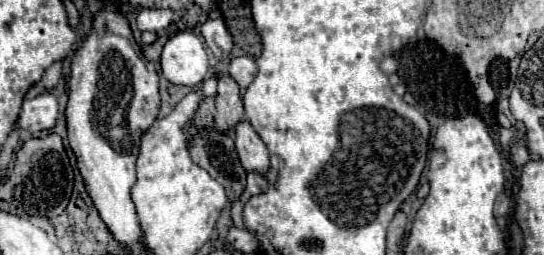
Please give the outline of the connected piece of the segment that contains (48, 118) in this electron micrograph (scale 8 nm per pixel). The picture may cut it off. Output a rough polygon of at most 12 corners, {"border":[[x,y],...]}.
{"border":[[57,97],[25,99],[17,125],[49,131],[57,121]]}

